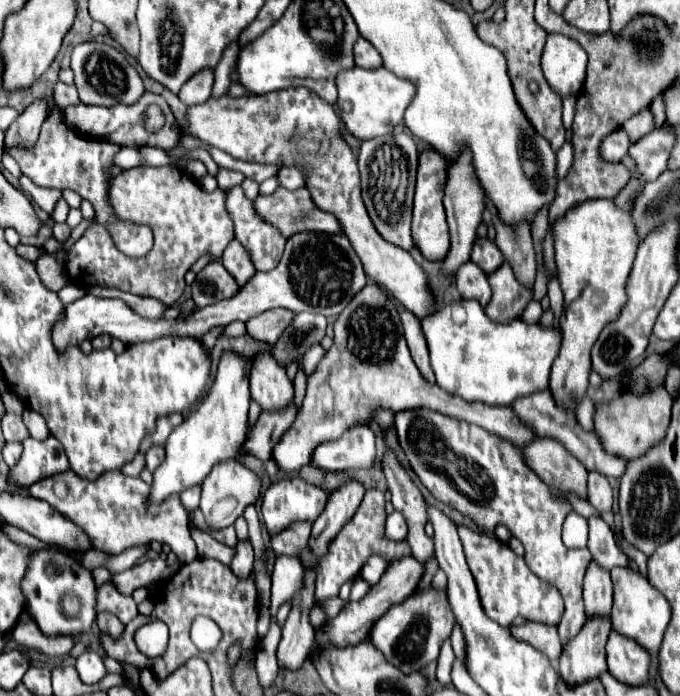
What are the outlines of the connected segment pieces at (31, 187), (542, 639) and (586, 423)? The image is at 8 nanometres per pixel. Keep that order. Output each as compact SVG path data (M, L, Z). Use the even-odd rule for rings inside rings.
M20 176L20 186L22 186L22 190L26 190L26 192L32 196L32 200L34 200L44 212L48 212L48 214L52 214L56 202L62 198L62 192L60 192L60 190L36 186L36 184L34 184L30 178L26 178L26 176Z
M526 622L522 626L510 626L510 632L516 640L530 644L540 650L554 666L558 664L558 630L556 626L546 626L538 622Z
M584 396L578 403L574 414L576 414L576 420L582 424L582 428L590 430L590 416L594 414L594 404L590 402L588 396Z

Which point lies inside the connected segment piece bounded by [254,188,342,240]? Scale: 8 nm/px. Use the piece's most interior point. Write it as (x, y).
(291, 211)

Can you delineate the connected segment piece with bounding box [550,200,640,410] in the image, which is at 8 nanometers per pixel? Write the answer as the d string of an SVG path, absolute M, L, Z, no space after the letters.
M592 200L590 204L582 204L562 220L562 224L554 224L554 240L556 240L556 264L558 264L558 282L564 292L564 312L562 312L562 344L558 356L552 364L550 372L550 390L558 404L574 410L576 400L586 394L588 376L590 376L590 350L598 340L600 332L618 320L622 308L626 306L626 282L636 258L636 250L640 246L640 236L636 232L636 224L630 212L614 206L614 200Z

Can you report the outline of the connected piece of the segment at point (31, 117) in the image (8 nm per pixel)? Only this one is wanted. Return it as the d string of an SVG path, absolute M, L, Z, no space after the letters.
M38 100L28 106L6 130L6 148L32 148L42 122L46 120L46 102Z

